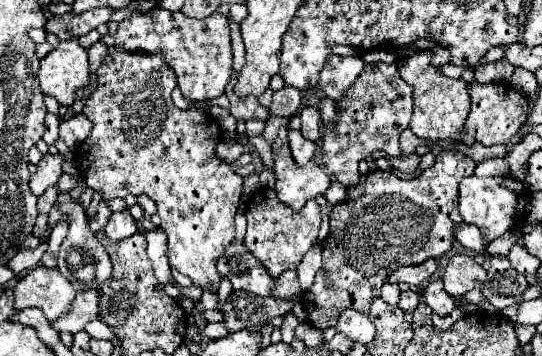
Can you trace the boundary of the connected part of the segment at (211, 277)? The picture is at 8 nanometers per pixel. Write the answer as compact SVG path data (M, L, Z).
M110 48L96 76L98 86L82 108L94 128L86 142L76 150L76 160L82 168L86 186L102 194L104 204L114 198L126 198L128 194L150 196L158 206L158 216L162 218L160 228L168 236L166 254L172 268L190 276L200 288L218 288L220 272L216 270L216 258L220 258L224 246L234 240L234 216L240 204L244 180L216 154L216 146L222 140L218 122L204 110L180 110L172 104L170 94L176 86L176 76L160 56Z

